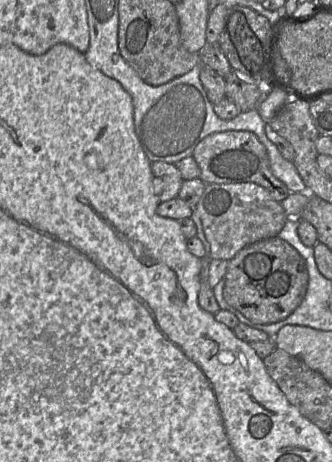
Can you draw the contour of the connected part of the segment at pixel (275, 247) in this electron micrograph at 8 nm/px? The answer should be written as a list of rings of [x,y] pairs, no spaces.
[[[278,236],[252,243],[228,260],[223,297],[232,307],[257,324],[287,318],[304,299],[309,282],[302,255]]]

